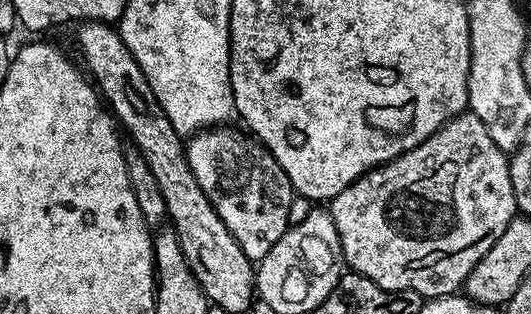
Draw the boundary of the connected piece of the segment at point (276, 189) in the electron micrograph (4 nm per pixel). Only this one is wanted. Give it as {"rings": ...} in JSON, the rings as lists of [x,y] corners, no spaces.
{"rings":[[[223,124],[193,135],[186,142],[186,155],[192,168],[192,176],[196,176],[196,184],[200,184],[204,196],[208,196],[216,216],[224,220],[236,244],[244,248],[244,256],[252,260],[261,260],[264,256],[268,256],[268,252],[272,252],[272,244],[276,244],[276,240],[280,240],[280,236],[284,236],[284,232],[290,229],[288,208],[292,208],[296,191],[288,180],[284,168],[280,168],[280,164],[270,151],[257,138],[241,129],[233,130],[232,127],[233,125]]]}

